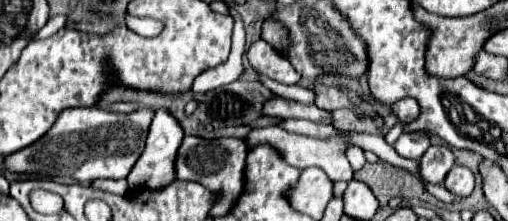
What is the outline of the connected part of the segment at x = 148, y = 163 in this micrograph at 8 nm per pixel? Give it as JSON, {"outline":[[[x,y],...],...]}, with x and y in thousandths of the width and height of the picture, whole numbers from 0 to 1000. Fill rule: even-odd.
{"outline":[[[311,493],[299,538],[291,620],[287,620],[287,665],[283,665],[276,719],[268,729],[264,765],[252,792],[252,837],[256,846],[280,837],[280,846],[311,855],[311,846],[327,846],[327,828],[339,828],[346,810],[343,801],[343,719],[346,719],[346,683],[358,647],[358,620],[362,620],[362,593],[358,593],[354,557],[343,538],[343,520],[331,493]]]}

